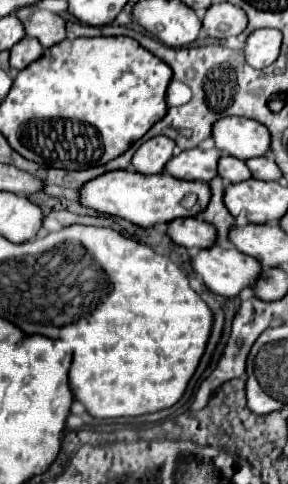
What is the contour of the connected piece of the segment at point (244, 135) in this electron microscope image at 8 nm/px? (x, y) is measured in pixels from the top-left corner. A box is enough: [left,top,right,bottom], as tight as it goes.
[213,116,271,160]

